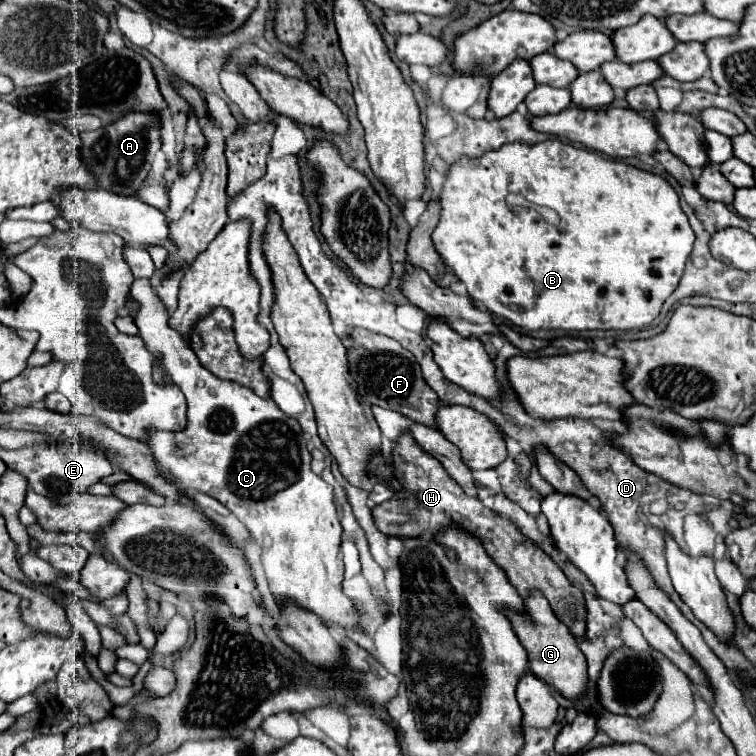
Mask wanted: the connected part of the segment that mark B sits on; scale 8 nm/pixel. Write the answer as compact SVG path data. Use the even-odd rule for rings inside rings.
M544 140L538 144L522 144L522 142L510 142L504 144L500 150L484 152L478 158L466 158L462 156L458 162L454 162L446 174L446 180L442 184L442 192L438 196L440 202L440 220L432 232L432 242L436 252L440 254L444 266L454 272L454 276L466 284L470 298L484 302L484 306L506 318L518 328L524 328L528 332L534 330L632 330L642 328L650 324L664 304L664 300L676 290L682 274L684 264L692 252L694 244L694 232L688 224L686 214L680 208L678 194L674 188L662 178L652 172L640 170L636 166L604 158L602 154L596 154L592 150L586 150L576 144L566 144L560 140ZM538 208L552 208L558 212L560 222L548 224Z

